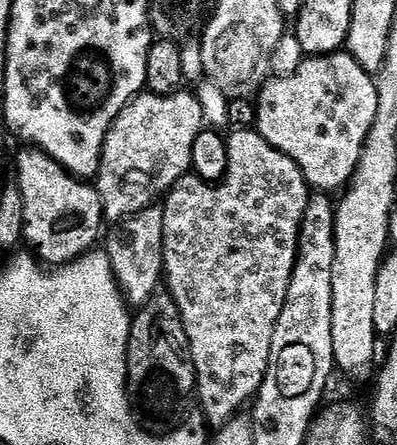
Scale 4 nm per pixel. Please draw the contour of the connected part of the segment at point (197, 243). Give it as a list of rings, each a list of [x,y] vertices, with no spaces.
[[[234,128],[233,134],[228,134],[227,142],[227,169],[224,177],[216,183],[204,181],[196,175],[180,177],[173,184],[173,188],[163,197],[163,251],[165,252],[165,272],[163,274],[164,284],[167,291],[175,299],[175,303],[181,312],[183,325],[187,331],[189,340],[189,353],[193,357],[193,366],[197,368],[197,391],[196,400],[199,409],[205,412],[207,420],[213,427],[226,425],[231,418],[238,416],[241,409],[250,404],[256,398],[257,392],[261,390],[261,384],[265,378],[265,372],[269,366],[271,355],[271,335],[275,331],[275,323],[279,323],[279,315],[283,311],[283,303],[287,299],[287,287],[293,274],[293,268],[297,262],[297,240],[301,234],[301,220],[303,211],[307,209],[307,203],[311,196],[311,186],[303,179],[303,173],[299,167],[283,151],[271,147],[267,139],[257,132],[256,128],[247,129]]]

